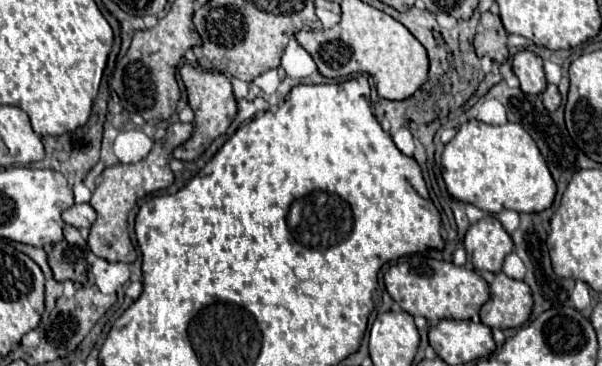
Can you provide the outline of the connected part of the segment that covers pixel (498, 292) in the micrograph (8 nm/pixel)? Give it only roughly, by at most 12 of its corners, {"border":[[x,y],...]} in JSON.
{"border":[[497,273],[481,307],[489,327],[521,327],[533,309],[525,281]]}

